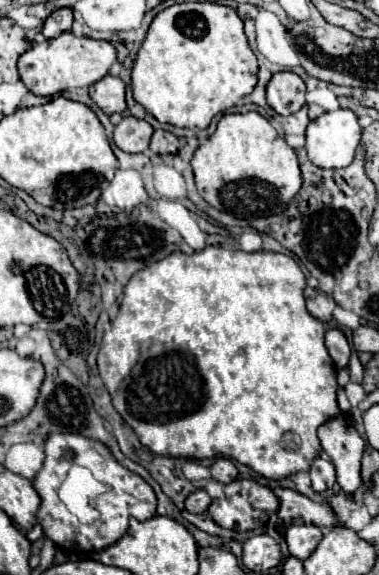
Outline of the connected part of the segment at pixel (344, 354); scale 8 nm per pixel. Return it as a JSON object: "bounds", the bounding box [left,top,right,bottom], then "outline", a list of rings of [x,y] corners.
{"bounds":[326,329,350,369],"outline":[[[328,329],[326,331],[326,349],[336,365],[336,369],[344,369],[350,359],[350,345],[340,329]]]}

